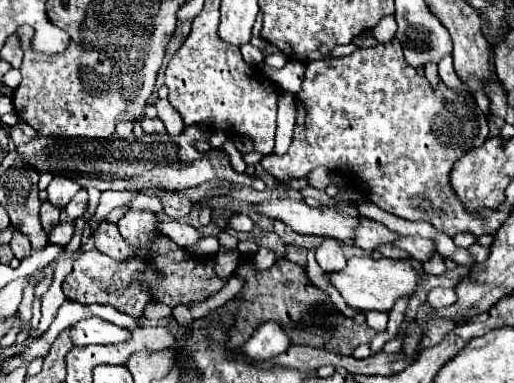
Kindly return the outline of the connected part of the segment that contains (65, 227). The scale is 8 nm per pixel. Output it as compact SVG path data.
M59 221L59 223L51 229L51 233L49 233L49 243L55 243L55 245L65 247L65 245L71 241L73 231L75 231L75 225L73 225L73 223Z

